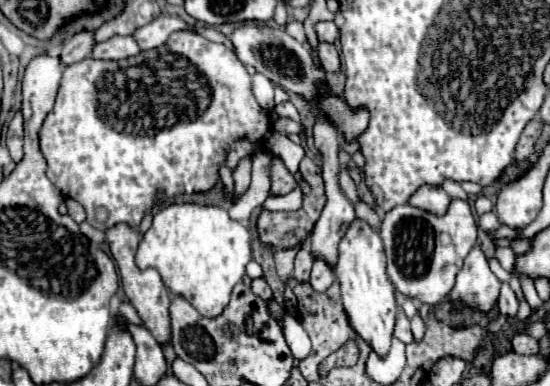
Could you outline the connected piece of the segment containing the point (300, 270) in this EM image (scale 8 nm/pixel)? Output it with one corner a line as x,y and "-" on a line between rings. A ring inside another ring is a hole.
302,247
302,249
298,251
298,255
296,255
296,263
294,263
294,279
296,279
298,283
308,281
312,263
314,263
314,259
312,259
310,251
308,251
306,247

